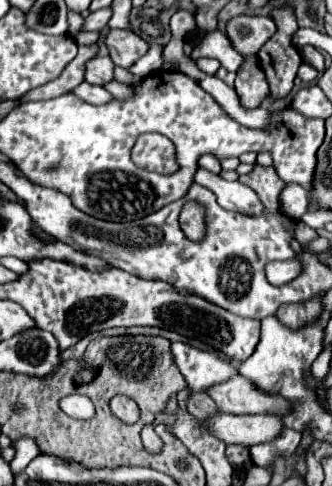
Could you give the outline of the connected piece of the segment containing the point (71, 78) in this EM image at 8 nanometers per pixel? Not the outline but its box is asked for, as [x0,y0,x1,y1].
[20,45,98,105]

